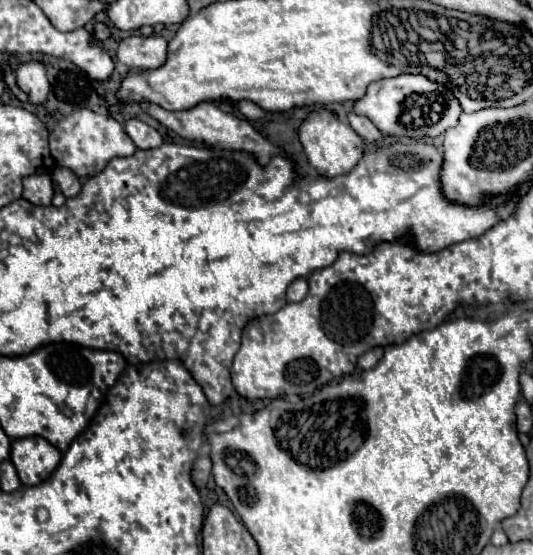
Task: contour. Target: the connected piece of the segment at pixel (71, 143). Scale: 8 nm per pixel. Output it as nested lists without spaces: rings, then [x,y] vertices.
[[[88,109],[74,111],[68,117],[62,117],[50,131],[50,153],[58,165],[72,169],[78,177],[92,177],[100,173],[112,157],[132,155],[136,145],[130,137],[118,137],[118,121],[106,115],[92,113]]]

